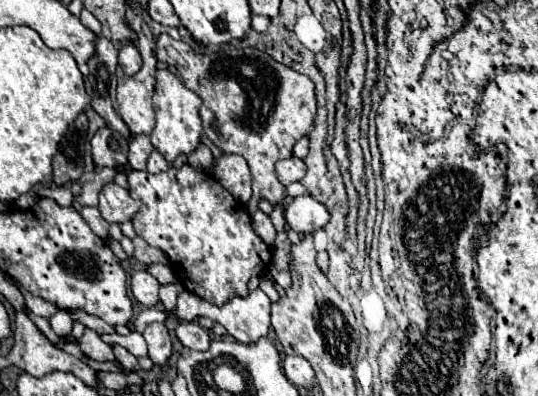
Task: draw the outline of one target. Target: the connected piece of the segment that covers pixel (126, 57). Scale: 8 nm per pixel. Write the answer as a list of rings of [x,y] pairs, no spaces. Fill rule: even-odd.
[[[124,44],[120,48],[120,56],[118,56],[118,64],[124,68],[124,72],[128,76],[136,74],[140,68],[142,68],[142,58],[140,58],[140,52],[134,44]]]

